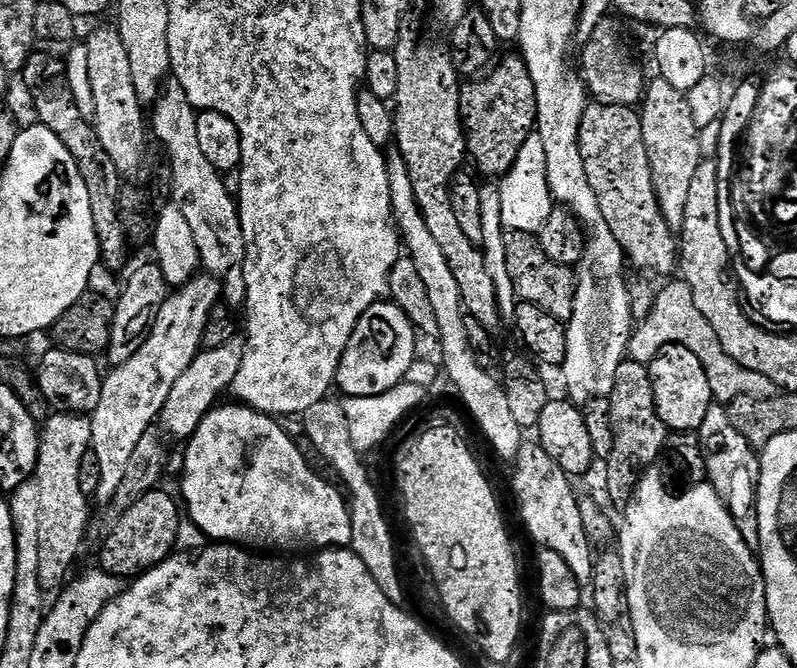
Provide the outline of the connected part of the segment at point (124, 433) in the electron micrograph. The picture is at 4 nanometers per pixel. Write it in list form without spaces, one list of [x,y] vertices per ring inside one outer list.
[[[197,274],[189,284],[175,289],[158,310],[146,342],[124,364],[115,365],[112,373],[103,377],[102,398],[90,414],[92,422],[92,447],[90,451],[98,454],[98,467],[102,469],[102,482],[98,486],[94,500],[106,506],[122,486],[130,454],[134,446],[159,421],[160,411],[174,390],[174,382],[182,378],[186,366],[202,351],[202,334],[206,330],[206,318],[210,310],[222,300],[222,285],[215,276]]]

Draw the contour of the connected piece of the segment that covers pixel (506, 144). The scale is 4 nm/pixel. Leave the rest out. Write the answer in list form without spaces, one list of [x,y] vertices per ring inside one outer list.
[[[513,54],[502,60],[483,78],[473,79],[460,89],[460,117],[464,123],[464,140],[468,144],[468,156],[471,163],[472,160],[476,163],[475,171],[481,177],[486,176],[484,178],[503,178],[510,166],[514,166],[514,158],[518,150],[522,150],[522,142],[526,142],[526,138],[533,135],[536,126],[534,78],[530,78],[530,70],[524,57]]]

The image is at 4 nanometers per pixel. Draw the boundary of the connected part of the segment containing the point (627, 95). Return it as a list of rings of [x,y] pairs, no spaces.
[[[605,18],[594,30],[594,34],[583,41],[578,75],[584,81],[585,89],[593,101],[630,108],[643,101],[646,75],[644,76],[643,66],[632,57],[632,48],[624,37],[623,26],[619,24],[621,21],[612,19]]]

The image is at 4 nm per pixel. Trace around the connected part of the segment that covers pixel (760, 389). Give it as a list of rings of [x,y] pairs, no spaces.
[[[679,278],[668,283],[672,282],[673,284],[668,284],[656,292],[656,301],[652,303],[650,314],[633,327],[627,359],[649,365],[666,346],[686,346],[686,350],[692,351],[698,357],[698,362],[702,362],[702,370],[706,370],[706,378],[710,378],[710,390],[715,403],[727,406],[734,402],[734,398],[761,400],[781,395],[780,388],[774,386],[770,378],[765,378],[763,374],[754,374],[754,370],[746,370],[746,366],[734,362],[734,358],[730,358],[730,354],[722,350],[718,334],[714,334],[710,322],[706,322],[706,317],[699,312],[698,305],[694,302],[694,294],[690,294],[690,286],[686,286],[686,282]]]

